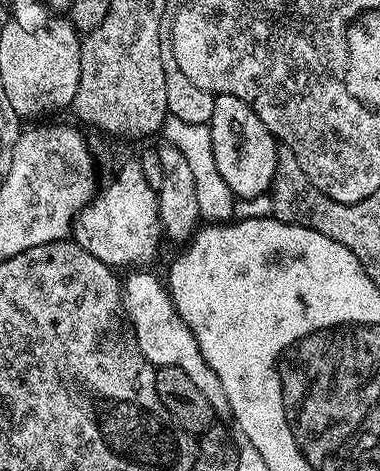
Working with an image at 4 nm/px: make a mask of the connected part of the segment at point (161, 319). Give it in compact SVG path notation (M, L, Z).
M132 271L122 285L122 296L124 298L124 311L132 329L136 333L136 342L146 355L146 359L154 366L173 365L182 367L186 375L190 375L191 381L198 386L198 391L210 399L210 407L216 412L217 418L231 418L230 399L226 399L226 391L222 391L222 379L214 375L210 363L202 355L190 327L180 317L176 305L172 301L172 294L165 282L160 281L152 271Z

